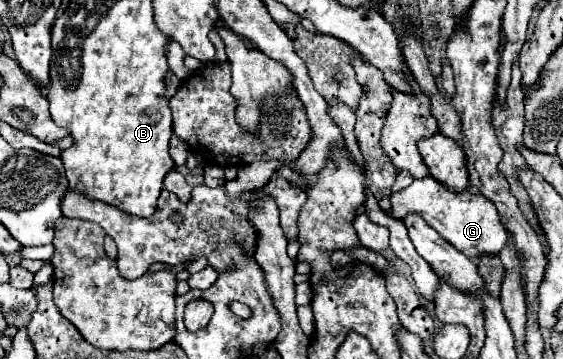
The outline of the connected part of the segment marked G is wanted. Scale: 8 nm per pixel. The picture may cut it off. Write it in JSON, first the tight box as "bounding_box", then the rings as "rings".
{"bounding_box":[384,177,508,259],"rings":[[[424,177],[416,179],[410,187],[392,193],[390,195],[390,214],[384,211],[386,215],[396,219],[402,219],[408,213],[418,213],[426,219],[426,223],[438,231],[438,235],[452,243],[460,253],[464,253],[468,259],[478,259],[480,255],[496,255],[502,251],[506,245],[508,233],[504,231],[496,207],[484,199],[482,195],[472,195],[470,191],[464,193],[452,193],[438,181]]]}

